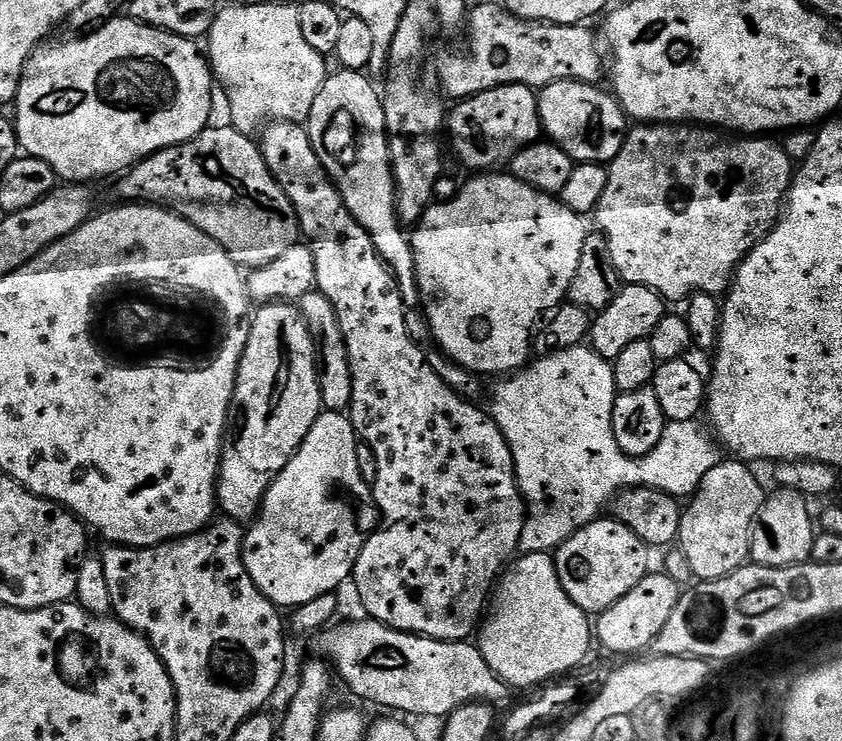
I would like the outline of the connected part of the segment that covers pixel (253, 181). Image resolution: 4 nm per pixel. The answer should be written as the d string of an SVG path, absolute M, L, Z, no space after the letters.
M209 126L190 142L160 152L119 177L116 192L124 202L143 202L175 212L214 238L241 269L261 268L286 254L301 239L292 203L274 177L251 135L231 126Z

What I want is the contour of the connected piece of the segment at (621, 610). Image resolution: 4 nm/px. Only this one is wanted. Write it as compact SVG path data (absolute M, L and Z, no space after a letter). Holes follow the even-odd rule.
M656 570L642 578L634 590L622 594L614 606L599 613L594 620L594 636L608 652L613 652L620 658L632 658L643 650L651 649L654 638L666 626L670 614L674 614L674 606L678 606L682 588L674 582L674 578L665 576L663 571ZM656 572L656 573L655 573Z

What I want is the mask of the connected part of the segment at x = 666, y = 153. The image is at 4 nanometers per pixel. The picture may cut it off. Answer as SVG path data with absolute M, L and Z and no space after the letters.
M641 123L633 127L624 137L622 150L607 165L608 177L606 178L606 190L602 190L602 198L598 202L594 219L598 227L599 235L606 238L610 246L610 258L614 258L614 266L618 270L621 281L624 284L637 284L654 290L665 302L672 300L687 301L689 297L698 292L704 292L707 296L723 297L728 291L728 285L732 283L736 275L736 268L754 250L754 246L760 243L772 233L777 220L782 215L785 207L788 190L792 187L794 175L794 161L784 153L783 147L776 144L772 138L736 138L731 140L731 135L721 134L708 126L689 126L688 124L646 124Z

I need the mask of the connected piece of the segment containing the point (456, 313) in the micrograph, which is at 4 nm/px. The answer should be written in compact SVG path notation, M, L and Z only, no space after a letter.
M476 174L472 181L457 194L453 200L444 200L429 204L424 212L424 217L420 223L415 225L410 241L413 252L413 264L416 267L416 282L420 292L420 301L424 316L428 319L428 328L432 331L432 336L436 339L436 344L457 364L460 368L465 368L468 372L477 372L480 376L503 377L505 374L520 371L529 363L530 355L534 348L534 331L532 327L536 324L536 319L543 312L551 313L565 303L570 282L574 282L574 274L578 270L578 258L582 258L582 246L586 238L590 235L589 229L584 229L585 217L579 216L574 210L570 210L557 197L548 196L544 192L534 190L526 186L526 182L518 182L510 174L496 176L500 174Z

